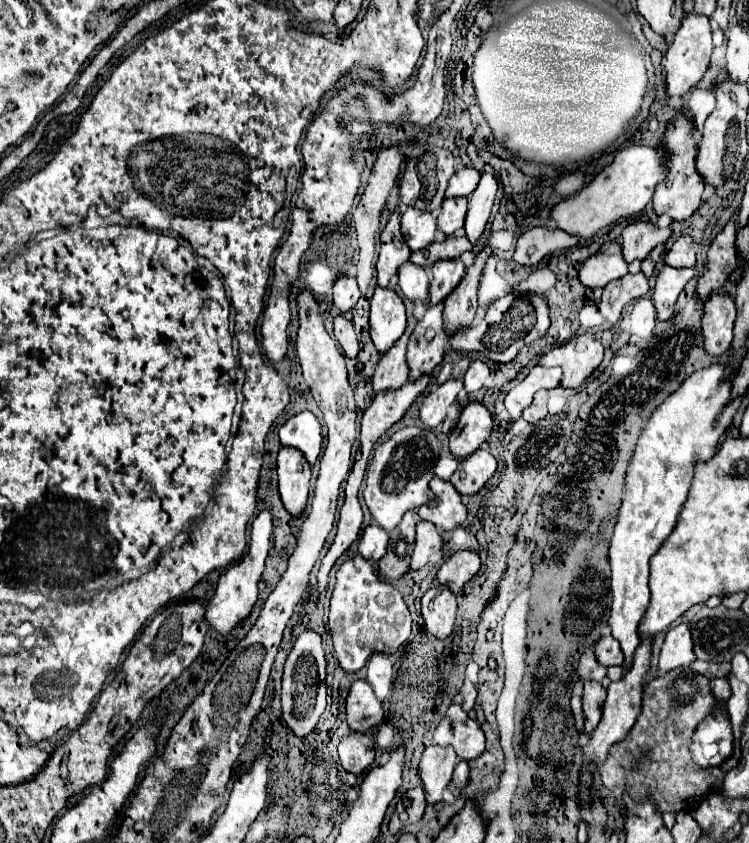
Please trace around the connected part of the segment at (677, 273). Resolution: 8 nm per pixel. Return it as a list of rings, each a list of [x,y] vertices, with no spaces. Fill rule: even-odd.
[[[664,266],[660,274],[656,276],[656,286],[654,286],[654,306],[658,310],[660,320],[670,320],[674,316],[674,304],[682,288],[690,278],[694,278],[698,272],[696,268],[672,268]]]

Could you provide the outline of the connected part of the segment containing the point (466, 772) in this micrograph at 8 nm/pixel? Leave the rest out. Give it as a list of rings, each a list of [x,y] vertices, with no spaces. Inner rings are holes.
[[[460,762],[454,770],[454,776],[452,776],[452,782],[450,782],[450,790],[452,792],[458,792],[462,790],[470,780],[470,768],[468,768],[468,762]]]

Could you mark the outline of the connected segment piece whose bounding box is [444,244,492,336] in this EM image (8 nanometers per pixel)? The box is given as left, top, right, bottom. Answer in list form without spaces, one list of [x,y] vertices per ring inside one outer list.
[[[486,244],[486,248],[476,256],[476,262],[466,268],[466,276],[462,278],[458,288],[444,300],[444,330],[450,336],[468,328],[474,320],[474,314],[478,308],[478,302],[476,302],[478,280],[490,254],[492,254],[492,248],[490,244]]]

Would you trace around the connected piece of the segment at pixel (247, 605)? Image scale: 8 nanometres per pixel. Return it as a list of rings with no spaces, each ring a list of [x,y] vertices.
[[[262,510],[258,514],[258,518],[254,520],[254,524],[252,524],[250,546],[248,546],[246,558],[242,558],[242,562],[230,566],[226,572],[222,572],[222,576],[218,580],[218,588],[216,588],[214,596],[210,598],[210,602],[206,604],[204,622],[212,630],[216,630],[218,634],[222,634],[222,636],[230,634],[232,628],[236,628],[244,618],[250,616],[250,612],[256,604],[256,598],[258,598],[258,580],[262,576],[264,560],[266,560],[268,550],[270,550],[270,536],[272,536],[272,512]]]

